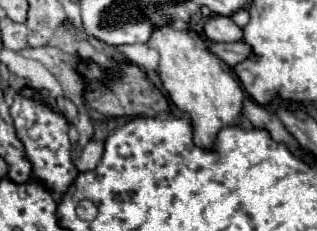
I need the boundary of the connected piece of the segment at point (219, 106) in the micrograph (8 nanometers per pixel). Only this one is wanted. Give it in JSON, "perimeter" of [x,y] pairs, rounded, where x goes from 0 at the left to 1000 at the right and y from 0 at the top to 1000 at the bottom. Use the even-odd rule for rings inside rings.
{"perimeter":[[[521,104],[483,121],[464,199],[489,208],[508,242],[495,303],[533,424],[558,468],[590,485],[609,519],[615,623],[640,641],[666,641],[697,554],[754,528],[760,459],[773,424],[760,372],[615,130],[558,130],[546,104]]]}

